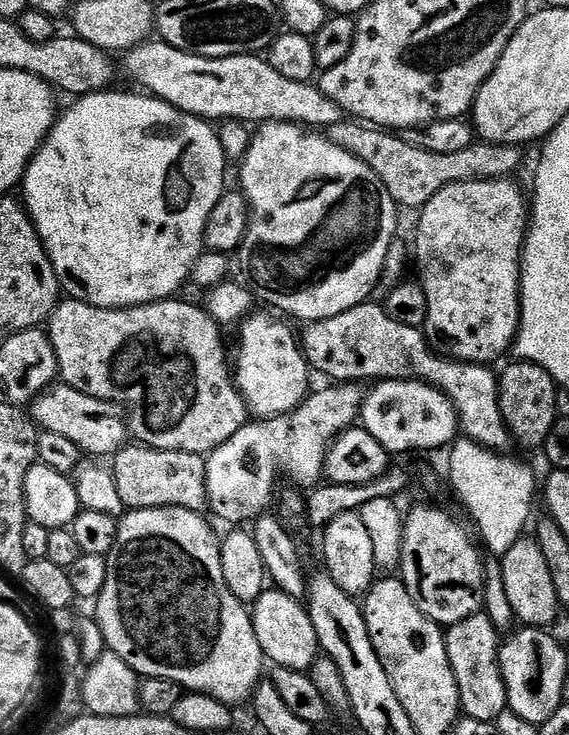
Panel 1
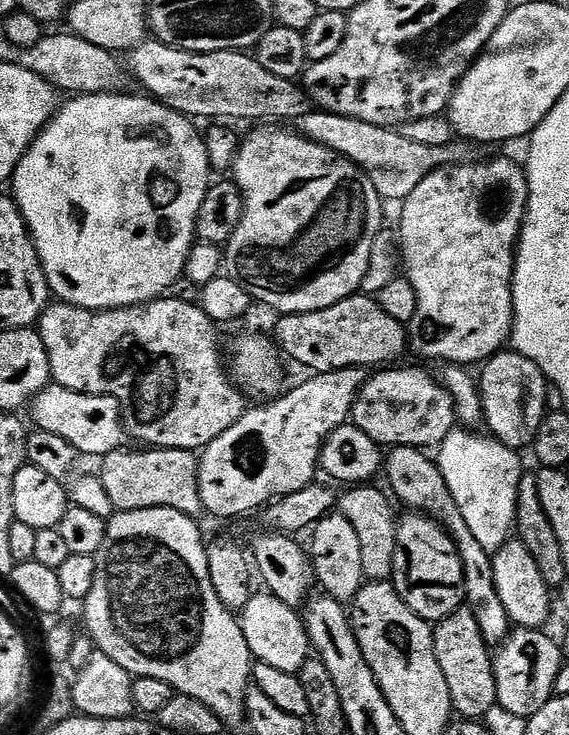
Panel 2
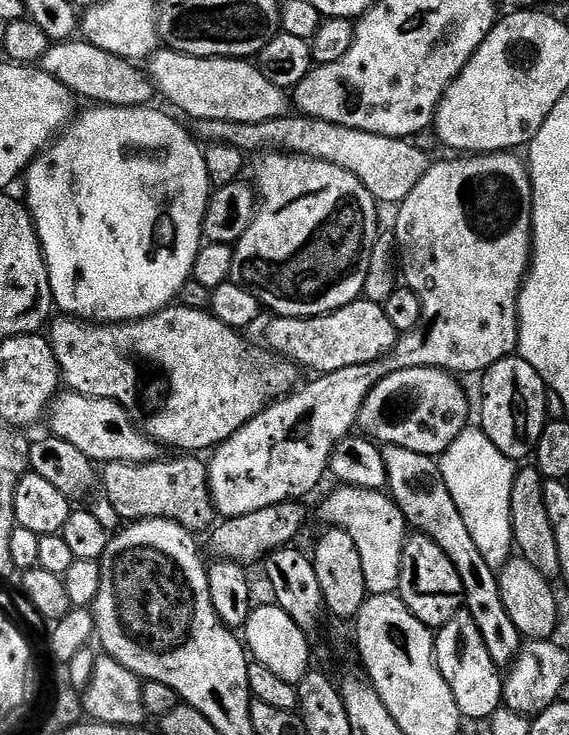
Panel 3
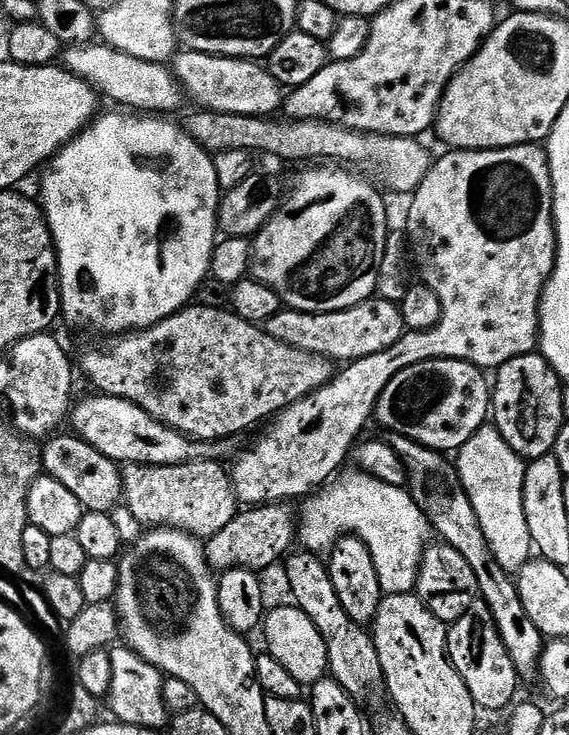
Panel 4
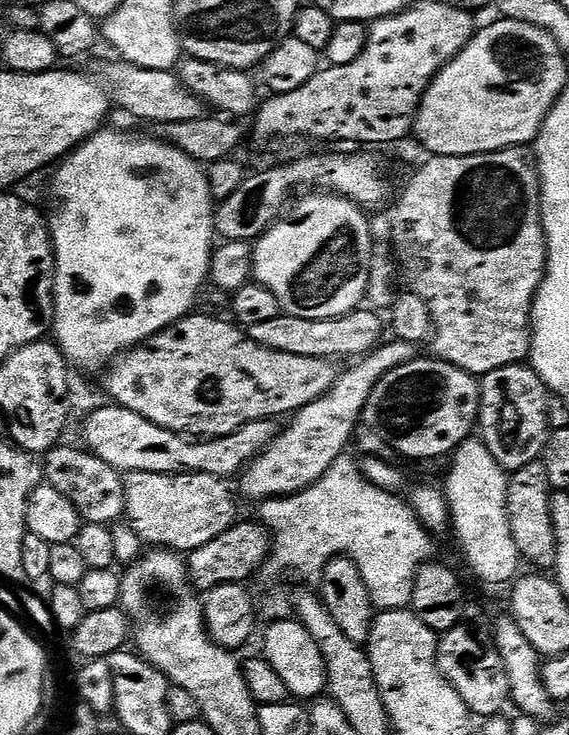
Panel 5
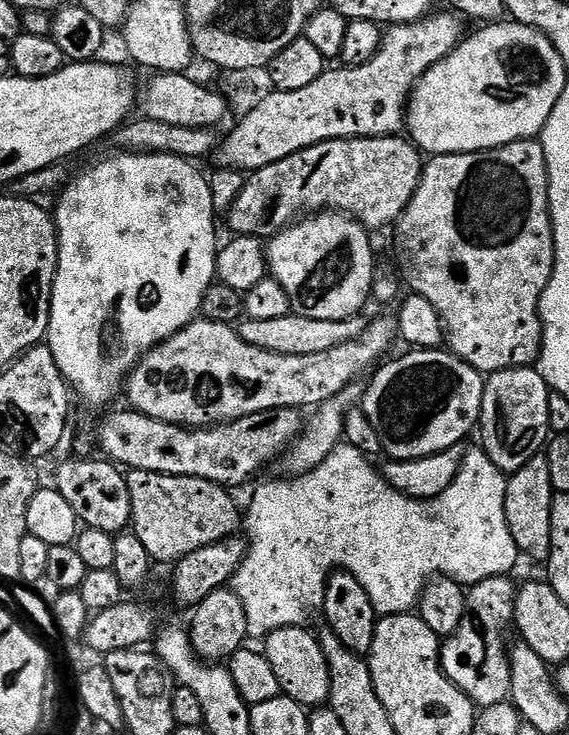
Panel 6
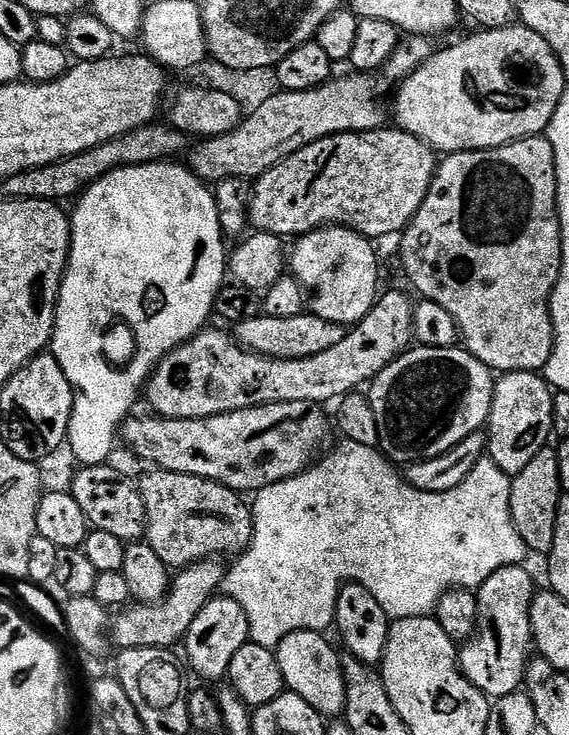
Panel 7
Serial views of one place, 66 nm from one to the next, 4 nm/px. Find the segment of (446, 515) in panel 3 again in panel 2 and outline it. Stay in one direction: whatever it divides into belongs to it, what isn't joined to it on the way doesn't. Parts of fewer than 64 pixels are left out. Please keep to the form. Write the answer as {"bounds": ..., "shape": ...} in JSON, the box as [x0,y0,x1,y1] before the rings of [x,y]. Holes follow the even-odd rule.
{"bounds":[386,447,510,646],"shape":[[[393,447],[386,456],[386,472],[388,468],[388,484],[391,495],[397,501],[405,504],[405,509],[417,510],[419,513],[430,515],[439,520],[453,534],[453,539],[459,544],[461,555],[465,559],[464,586],[466,600],[474,609],[476,616],[484,629],[484,635],[492,646],[499,646],[510,635],[510,621],[506,614],[506,606],[502,606],[502,598],[498,598],[498,590],[492,577],[492,561],[490,554],[480,545],[478,538],[470,534],[470,526],[466,526],[466,518],[458,510],[450,490],[446,486],[446,478],[442,478],[440,465],[432,460],[427,451],[418,448]]]}

